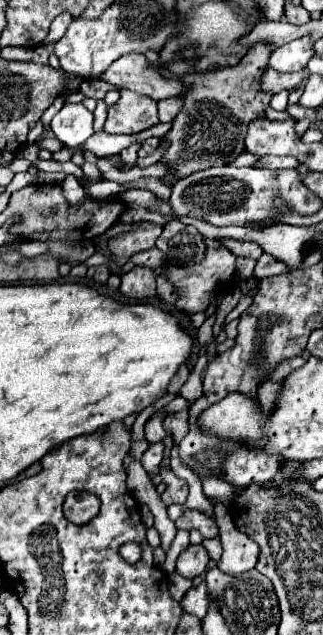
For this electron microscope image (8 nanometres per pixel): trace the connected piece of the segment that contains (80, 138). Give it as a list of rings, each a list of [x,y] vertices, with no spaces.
[[[63,104],[63,108],[55,114],[51,122],[51,132],[59,138],[65,146],[79,146],[83,144],[95,130],[93,130],[93,114],[83,104]]]

